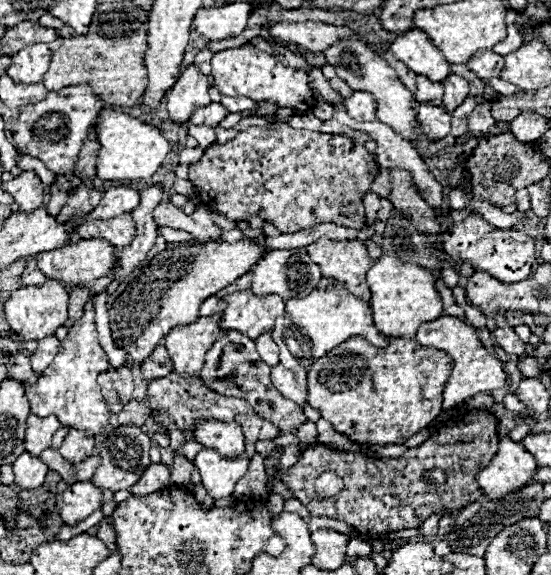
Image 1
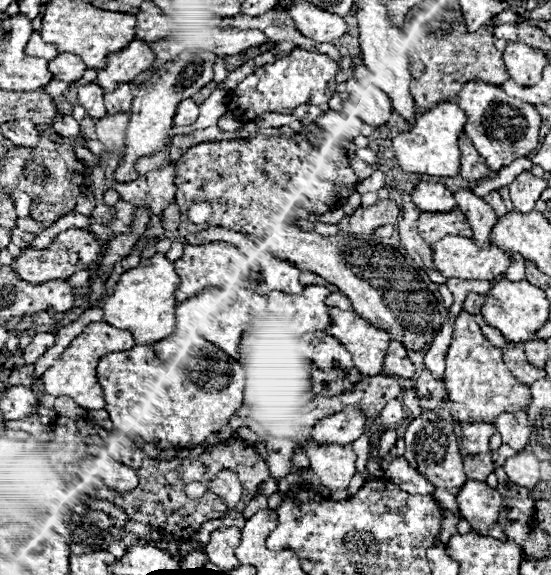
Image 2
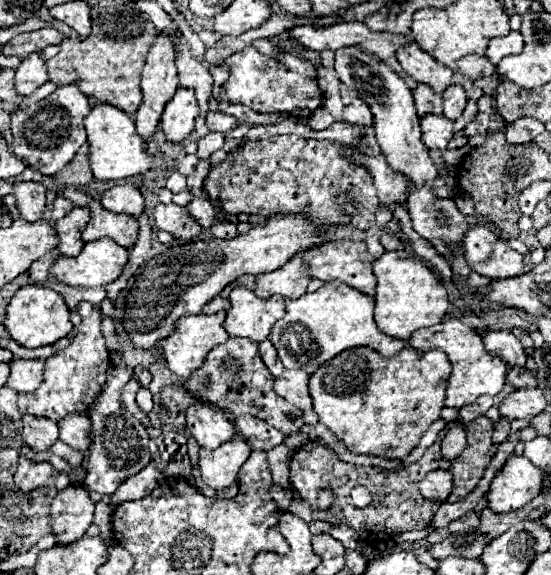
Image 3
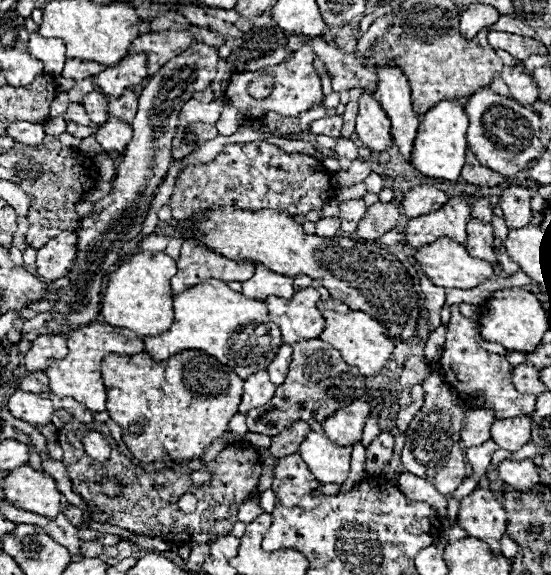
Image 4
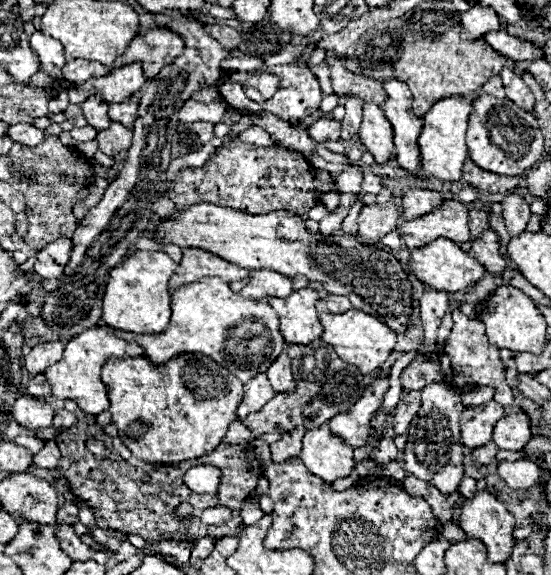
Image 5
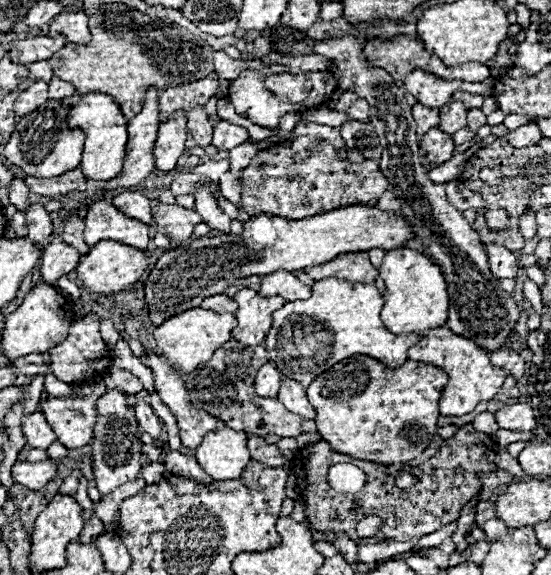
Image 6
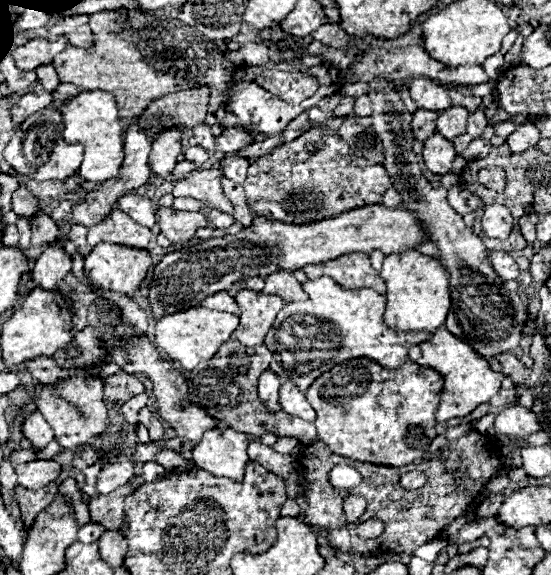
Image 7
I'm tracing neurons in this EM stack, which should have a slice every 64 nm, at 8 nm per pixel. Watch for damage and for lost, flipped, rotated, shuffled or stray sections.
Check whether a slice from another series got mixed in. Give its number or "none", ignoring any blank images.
none

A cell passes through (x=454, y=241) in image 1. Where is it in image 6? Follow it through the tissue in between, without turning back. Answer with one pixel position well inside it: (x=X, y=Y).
(x=501, y=261)

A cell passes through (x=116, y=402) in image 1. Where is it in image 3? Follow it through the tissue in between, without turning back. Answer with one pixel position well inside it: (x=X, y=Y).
(x=126, y=396)

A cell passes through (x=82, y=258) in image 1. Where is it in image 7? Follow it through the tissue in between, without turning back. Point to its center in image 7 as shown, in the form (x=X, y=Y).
(x=116, y=269)

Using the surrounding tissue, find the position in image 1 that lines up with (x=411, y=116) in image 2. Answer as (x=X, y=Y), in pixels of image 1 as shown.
(x=142, y=120)

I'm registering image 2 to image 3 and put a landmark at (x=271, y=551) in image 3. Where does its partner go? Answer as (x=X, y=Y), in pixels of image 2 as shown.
(x=282, y=547)

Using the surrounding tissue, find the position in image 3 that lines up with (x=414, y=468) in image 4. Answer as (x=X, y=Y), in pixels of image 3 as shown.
(x=136, y=468)

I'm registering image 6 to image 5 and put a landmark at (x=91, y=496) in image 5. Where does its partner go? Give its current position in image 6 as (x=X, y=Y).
(x=459, y=496)

